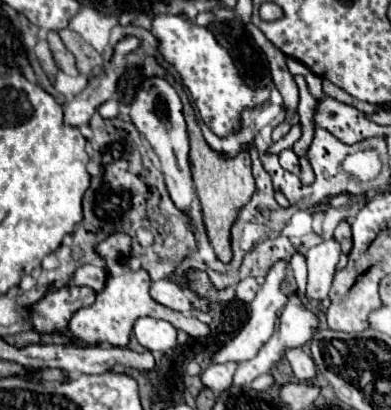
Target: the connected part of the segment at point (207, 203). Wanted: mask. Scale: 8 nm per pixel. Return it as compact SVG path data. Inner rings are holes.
M183 95L183 111L185 111L189 143L191 143L189 165L191 165L193 183L197 187L197 195L201 201L207 235L215 249L215 255L221 261L229 261L231 259L231 247L229 247L231 223L237 217L237 211L251 199L251 195L255 191L255 181L251 175L251 157L247 155L247 147L243 147L243 151L239 151L239 155L235 155L235 159L223 159L223 155L219 155L219 151L211 151L211 147L207 147L207 141L203 139L197 119L195 119L195 111L185 95Z

